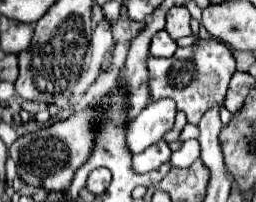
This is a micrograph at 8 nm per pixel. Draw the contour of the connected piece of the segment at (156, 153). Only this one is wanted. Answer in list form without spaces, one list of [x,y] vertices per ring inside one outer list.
[[[159,140],[153,146],[149,146],[147,150],[143,150],[141,154],[133,156],[133,168],[135,168],[135,172],[157,170],[161,164],[169,162],[169,156],[171,156],[169,144],[165,140]]]

